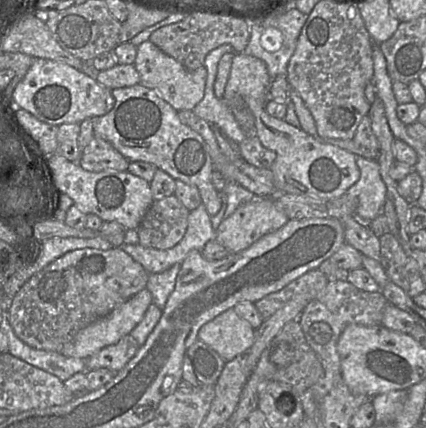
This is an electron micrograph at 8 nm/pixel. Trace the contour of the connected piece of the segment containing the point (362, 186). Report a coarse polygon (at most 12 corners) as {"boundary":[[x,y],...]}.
{"boundary":[[356,156],[357,221],[384,213],[387,186],[376,160]]}

